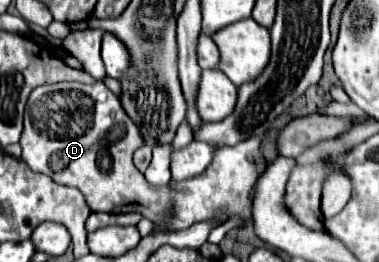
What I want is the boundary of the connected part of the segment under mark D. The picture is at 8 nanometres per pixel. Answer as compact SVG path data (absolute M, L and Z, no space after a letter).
M108 76L103 81L94 84L58 82L34 88L24 112L24 132L20 138L22 160L34 172L50 176L56 184L78 188L92 212L140 212L144 218L174 232L196 222L208 222L208 218L216 218L220 210L228 210L228 218L240 216L246 226L252 212L250 192L266 168L266 160L258 148L260 140L248 138L232 148L224 146L216 150L216 158L212 158L208 170L196 178L170 182L166 188L152 186L132 164L132 154L144 140L138 126L122 110L118 100L121 84Z

